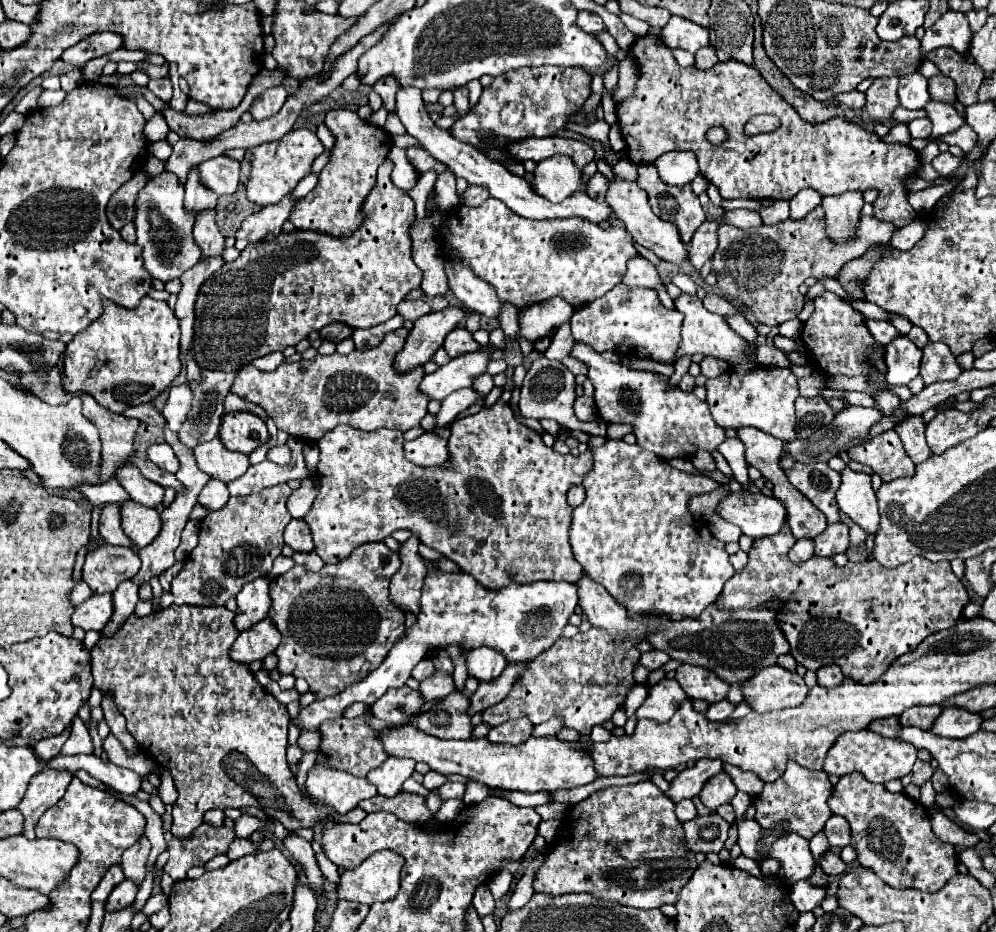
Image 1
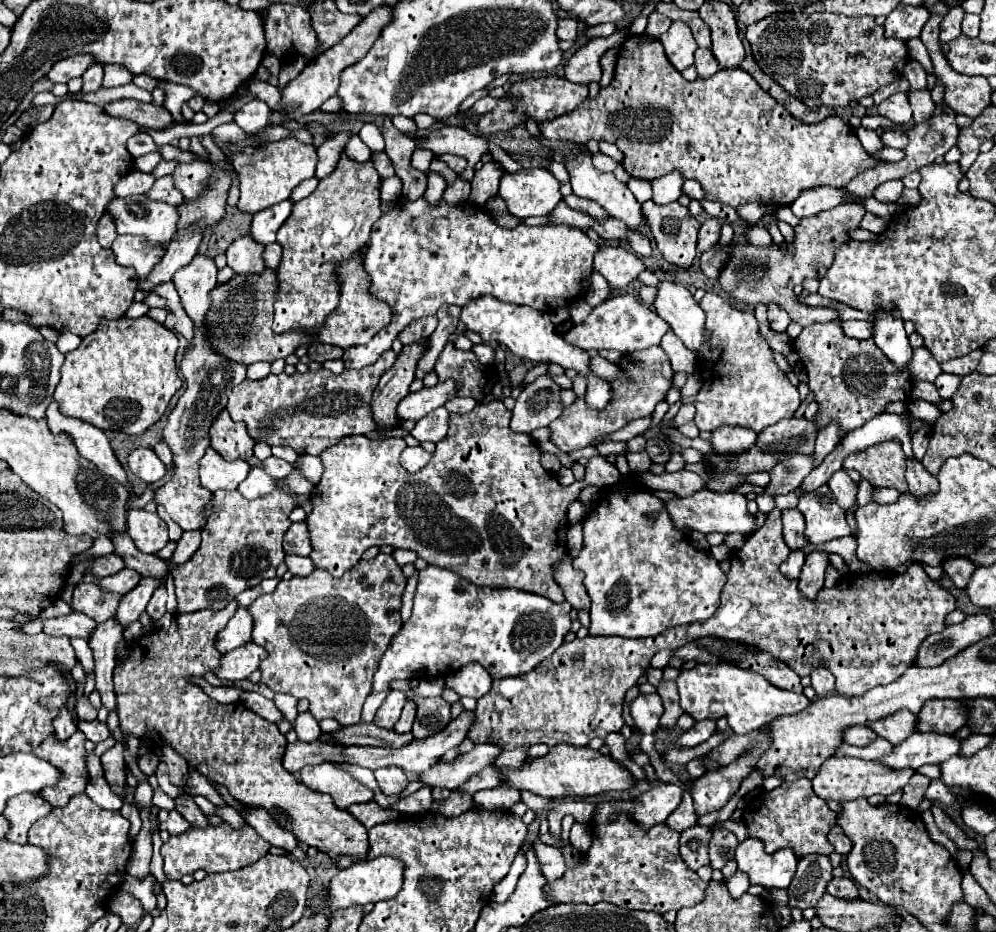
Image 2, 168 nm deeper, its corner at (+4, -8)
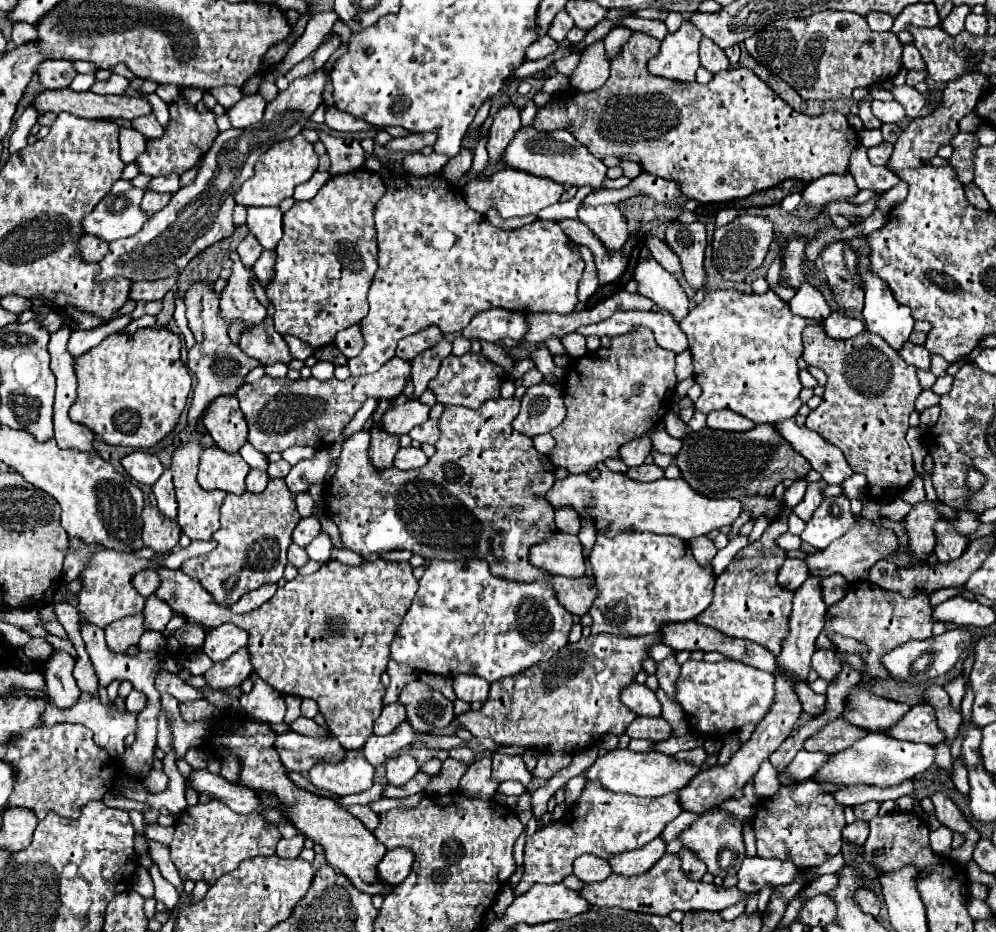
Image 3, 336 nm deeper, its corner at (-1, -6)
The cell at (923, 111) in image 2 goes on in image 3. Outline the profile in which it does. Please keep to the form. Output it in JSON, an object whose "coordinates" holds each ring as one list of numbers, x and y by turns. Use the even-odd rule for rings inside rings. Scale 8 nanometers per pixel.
{"coordinates":[[894,86,890,92,892,92,894,100,904,106,908,118,914,120,914,118,918,118,924,112,926,98,916,88,912,88,912,86]]}

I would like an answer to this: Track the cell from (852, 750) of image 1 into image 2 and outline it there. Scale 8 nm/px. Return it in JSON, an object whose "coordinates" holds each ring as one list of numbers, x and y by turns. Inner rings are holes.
{"coordinates":[[831,756,827,758,817,776,813,778,813,790,817,796,823,800,835,800,835,802,845,802,845,800,855,800,855,798,869,798,873,794,883,794,889,796,897,790,903,790,903,786,909,782,909,778,915,772,911,768,903,768,903,772,895,772,893,768,883,768,877,760,857,760,853,756]]}

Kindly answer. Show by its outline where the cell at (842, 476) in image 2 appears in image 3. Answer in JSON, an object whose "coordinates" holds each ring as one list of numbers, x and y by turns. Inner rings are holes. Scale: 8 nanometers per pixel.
{"coordinates":[[794,418,778,422,774,428,798,454,810,462,816,472,822,474,822,480,828,484,842,484,848,476,852,476,844,454,828,440,824,440,818,432,808,430,806,426,798,426]]}

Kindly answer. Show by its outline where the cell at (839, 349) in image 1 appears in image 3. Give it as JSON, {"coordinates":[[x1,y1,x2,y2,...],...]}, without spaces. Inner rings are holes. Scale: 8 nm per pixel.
{"coordinates":[[808,326,802,340,804,362,824,370,828,376,822,402,810,412,806,426,838,446,850,468,866,476,868,496,876,504,890,502,916,478,912,450,904,440,908,416,914,410,914,400,922,392,916,368,906,364,896,350,868,330,850,340,832,340,822,326]]}

